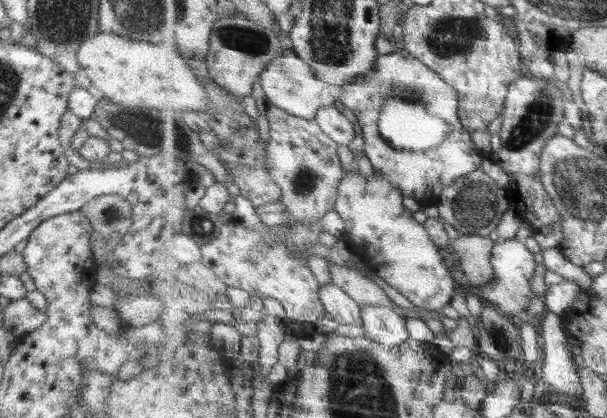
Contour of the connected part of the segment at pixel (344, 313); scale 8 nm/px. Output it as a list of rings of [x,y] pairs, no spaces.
[[[326,284],[321,287],[321,300],[329,317],[344,325],[362,324],[363,305],[356,301],[342,286]]]

